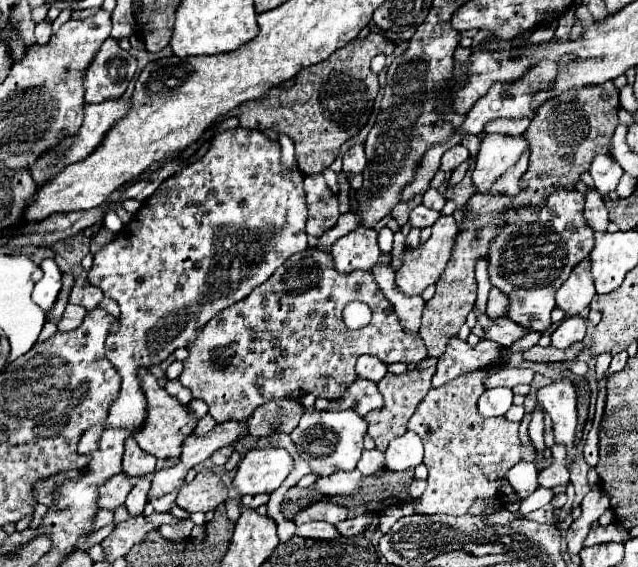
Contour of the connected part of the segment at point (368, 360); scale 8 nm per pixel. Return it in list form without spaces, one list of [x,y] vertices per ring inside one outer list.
[[[363,355],[357,361],[357,375],[365,377],[369,381],[379,383],[387,373],[387,365],[381,359],[375,359],[373,355]]]

